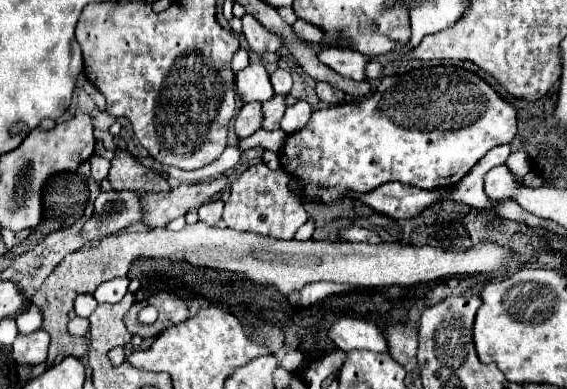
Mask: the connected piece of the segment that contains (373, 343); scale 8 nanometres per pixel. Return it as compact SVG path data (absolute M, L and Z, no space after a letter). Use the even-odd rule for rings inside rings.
M339 316L331 330L329 338L335 342L341 350L371 350L371 352L389 352L385 334L371 322Z

